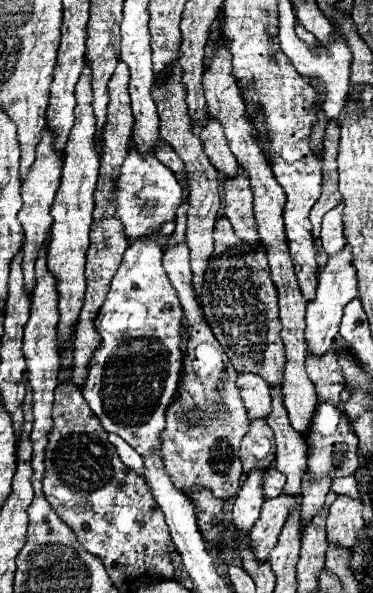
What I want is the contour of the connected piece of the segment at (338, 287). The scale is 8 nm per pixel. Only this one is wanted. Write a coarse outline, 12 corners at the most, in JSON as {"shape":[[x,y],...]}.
{"shape":[[349,246],[329,256],[307,304],[305,342],[327,352],[357,296]]}

